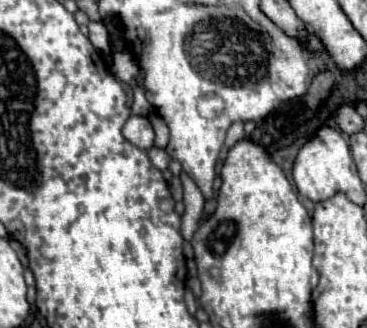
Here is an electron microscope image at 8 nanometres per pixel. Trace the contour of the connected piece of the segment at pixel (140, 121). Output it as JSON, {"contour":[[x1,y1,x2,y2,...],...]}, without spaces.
{"contour":[[130,116,122,128,122,134,140,150,150,150,154,146,154,130,144,116]]}

